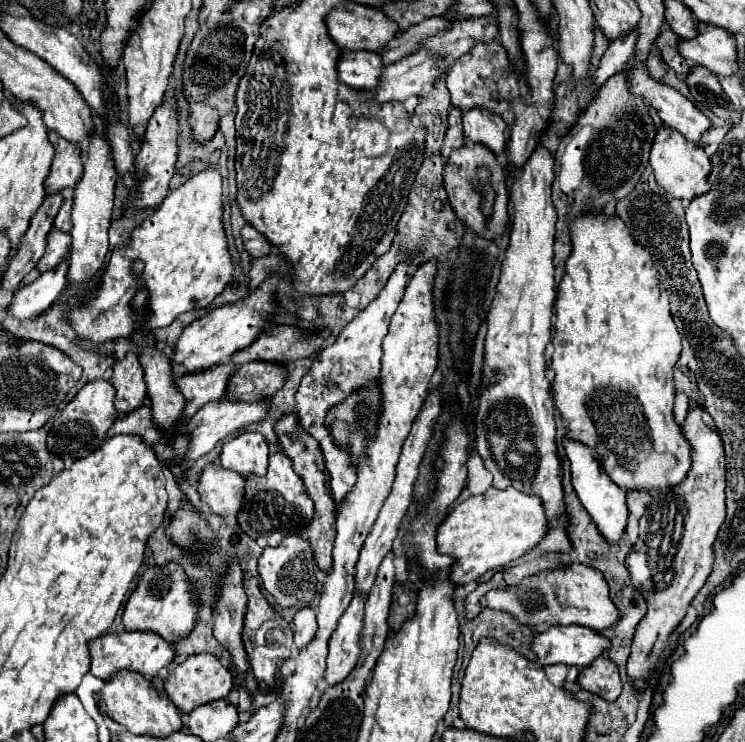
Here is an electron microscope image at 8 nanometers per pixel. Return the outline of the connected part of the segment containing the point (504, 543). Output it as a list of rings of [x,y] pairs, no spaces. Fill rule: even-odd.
[[[489,487],[485,493],[459,501],[437,531],[437,549],[443,555],[457,559],[451,579],[457,585],[479,579],[491,569],[499,569],[525,553],[529,553],[549,533],[543,503],[535,495],[521,493],[513,487]]]

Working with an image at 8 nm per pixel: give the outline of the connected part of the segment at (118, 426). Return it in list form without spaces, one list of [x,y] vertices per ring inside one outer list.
[[[145,403],[141,409],[135,409],[133,413],[119,415],[117,421],[113,423],[113,429],[109,429],[109,437],[113,435],[139,435],[143,437],[145,445],[155,445],[161,439],[161,429],[157,429],[153,415],[151,415],[151,405]]]

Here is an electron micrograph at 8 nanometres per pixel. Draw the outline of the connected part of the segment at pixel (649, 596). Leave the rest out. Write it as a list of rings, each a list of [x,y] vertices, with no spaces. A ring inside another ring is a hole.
[[[689,409],[683,433],[685,439],[689,439],[691,445],[691,469],[679,485],[669,489],[669,493],[659,493],[657,499],[651,499],[647,505],[643,517],[639,519],[639,539],[633,545],[631,553],[627,555],[627,569],[631,573],[633,585],[643,593],[647,601],[647,613],[643,621],[635,629],[633,637],[633,647],[631,647],[631,657],[627,661],[627,673],[633,681],[649,681],[653,675],[657,661],[663,657],[665,645],[669,641],[669,635],[675,631],[679,621],[685,617],[693,597],[697,591],[703,587],[705,579],[711,573],[713,565],[713,541],[717,537],[719,527],[725,521],[725,453],[723,453],[723,443],[719,433],[711,431],[703,419],[701,419],[701,409]]]

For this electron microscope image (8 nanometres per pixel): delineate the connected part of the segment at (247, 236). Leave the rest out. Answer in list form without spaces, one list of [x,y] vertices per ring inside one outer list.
[[[245,225],[241,229],[241,237],[243,237],[243,249],[251,257],[263,257],[263,255],[267,255],[271,251],[269,241],[257,229],[253,229],[253,225]]]

